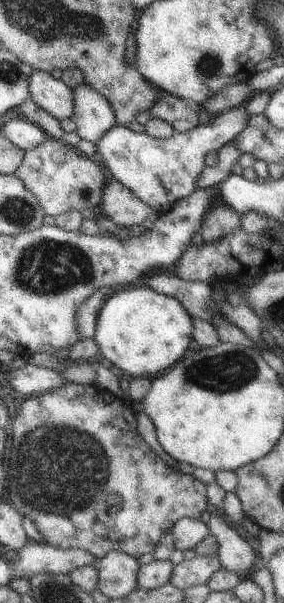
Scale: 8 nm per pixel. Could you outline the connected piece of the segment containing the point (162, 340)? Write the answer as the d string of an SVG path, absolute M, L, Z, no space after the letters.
M137 284L113 292L101 307L102 310L99 310L97 316L94 340L98 343L100 354L110 360L114 366L123 370L126 376L133 378L150 373L164 373L166 368L171 368L190 353L188 346L194 339L192 336L194 332L193 318L176 298L158 294L148 287Z

